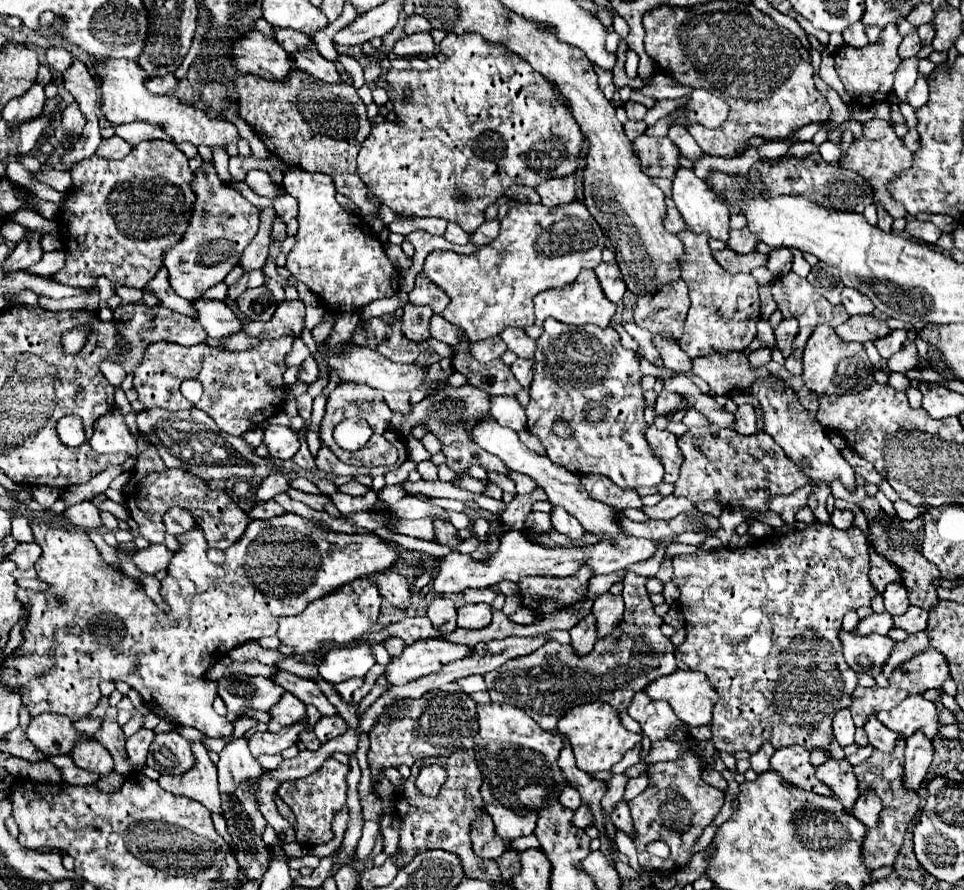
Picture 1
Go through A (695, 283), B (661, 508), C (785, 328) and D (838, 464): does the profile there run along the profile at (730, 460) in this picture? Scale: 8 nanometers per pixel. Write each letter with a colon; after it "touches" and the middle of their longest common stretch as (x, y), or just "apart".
A: apart
B: touches (685, 498)
C: apart
D: touches (786, 457)

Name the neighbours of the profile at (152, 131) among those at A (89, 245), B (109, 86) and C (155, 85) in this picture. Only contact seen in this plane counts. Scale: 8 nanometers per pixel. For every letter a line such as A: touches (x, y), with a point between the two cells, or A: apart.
A: touches (153, 140)
B: touches (151, 123)
C: apart

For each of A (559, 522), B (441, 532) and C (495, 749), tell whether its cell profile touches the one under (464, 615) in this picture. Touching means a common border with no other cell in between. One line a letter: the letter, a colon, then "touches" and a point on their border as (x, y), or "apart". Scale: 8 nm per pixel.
A: apart
B: apart
C: apart

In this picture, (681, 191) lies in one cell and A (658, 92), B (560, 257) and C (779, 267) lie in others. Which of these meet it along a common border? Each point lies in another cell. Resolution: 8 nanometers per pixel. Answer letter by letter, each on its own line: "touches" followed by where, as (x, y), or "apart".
A: apart
B: apart
C: apart

